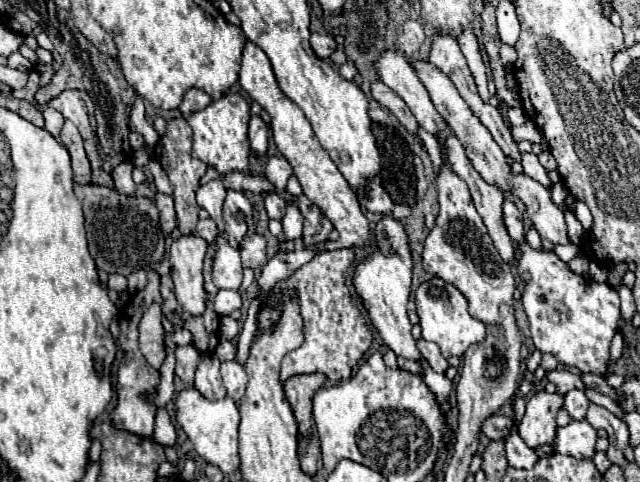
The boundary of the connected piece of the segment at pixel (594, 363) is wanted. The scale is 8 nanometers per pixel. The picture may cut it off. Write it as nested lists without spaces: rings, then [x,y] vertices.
[[[504,200],[504,220],[506,220],[506,228],[510,232],[510,238],[514,242],[520,244],[522,256],[518,258],[516,266],[518,272],[524,280],[524,294],[522,294],[522,304],[528,316],[528,324],[530,324],[530,332],[532,332],[532,340],[534,346],[544,354],[550,352],[554,354],[554,358],[566,366],[578,368],[580,372],[592,372],[592,374],[606,374],[606,362],[610,358],[610,342],[614,338],[614,334],[618,332],[618,318],[620,318],[620,300],[618,300],[618,292],[610,286],[610,284],[598,284],[592,278],[584,278],[574,274],[568,264],[564,264],[554,252],[538,252],[532,250],[526,244],[524,238],[524,224],[522,224],[522,214],[516,208],[514,202]]]

